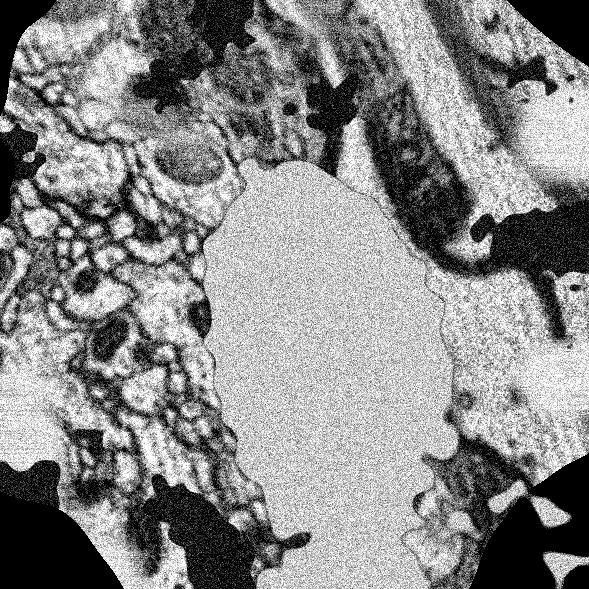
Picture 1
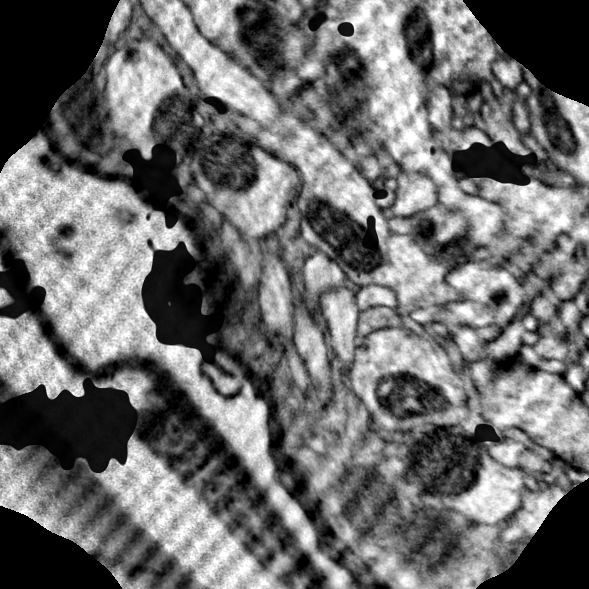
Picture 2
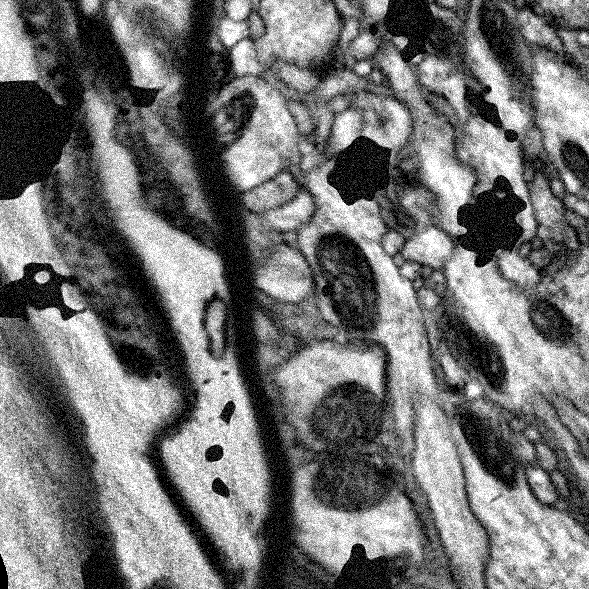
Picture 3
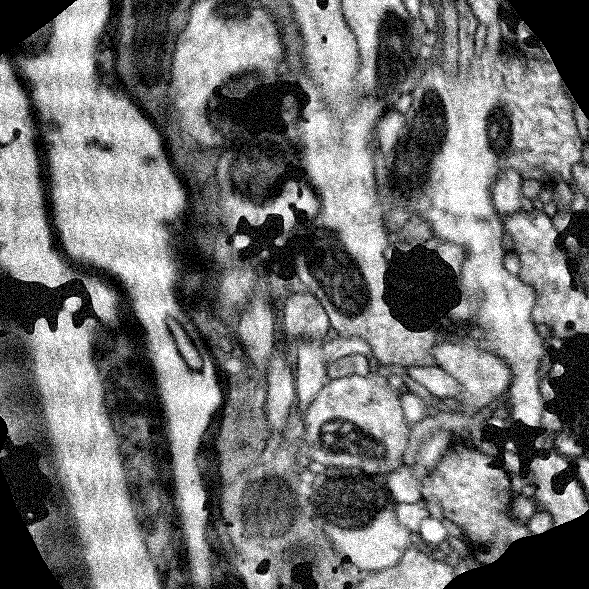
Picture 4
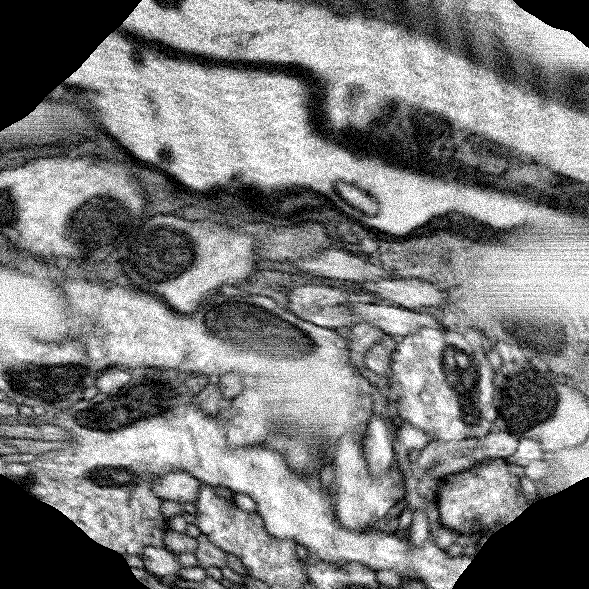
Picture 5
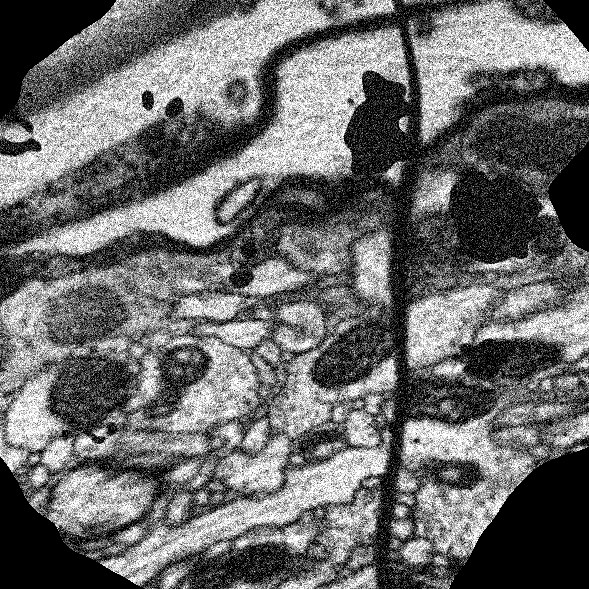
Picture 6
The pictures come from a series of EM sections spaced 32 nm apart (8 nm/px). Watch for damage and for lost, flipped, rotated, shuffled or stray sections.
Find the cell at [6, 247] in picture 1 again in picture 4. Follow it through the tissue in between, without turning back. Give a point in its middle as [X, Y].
[567, 445]

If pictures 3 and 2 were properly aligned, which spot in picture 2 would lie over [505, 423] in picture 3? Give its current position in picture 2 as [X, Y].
[298, 31]

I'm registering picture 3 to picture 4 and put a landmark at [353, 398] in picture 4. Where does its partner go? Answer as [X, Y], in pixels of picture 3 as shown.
[254, 159]

